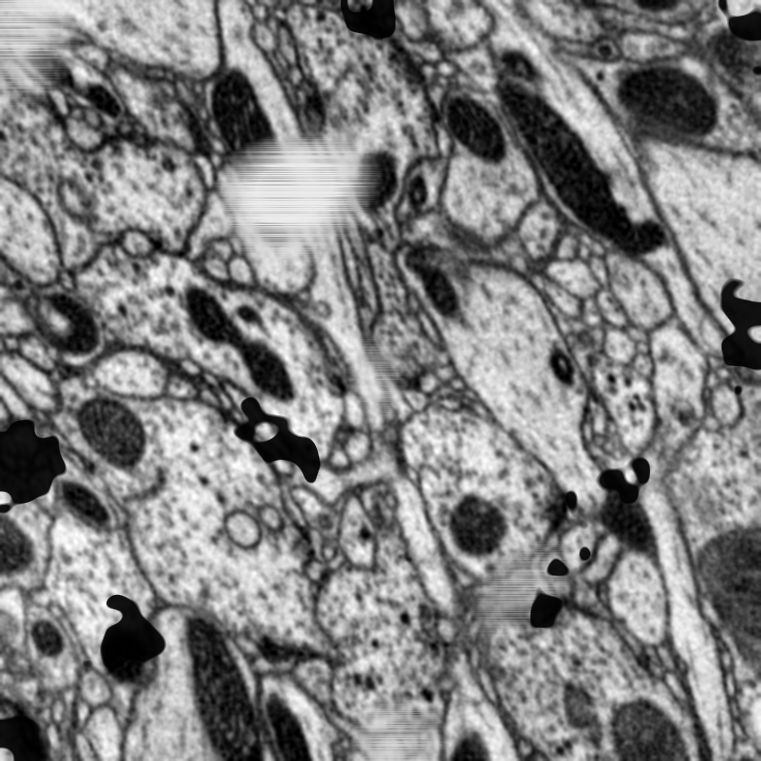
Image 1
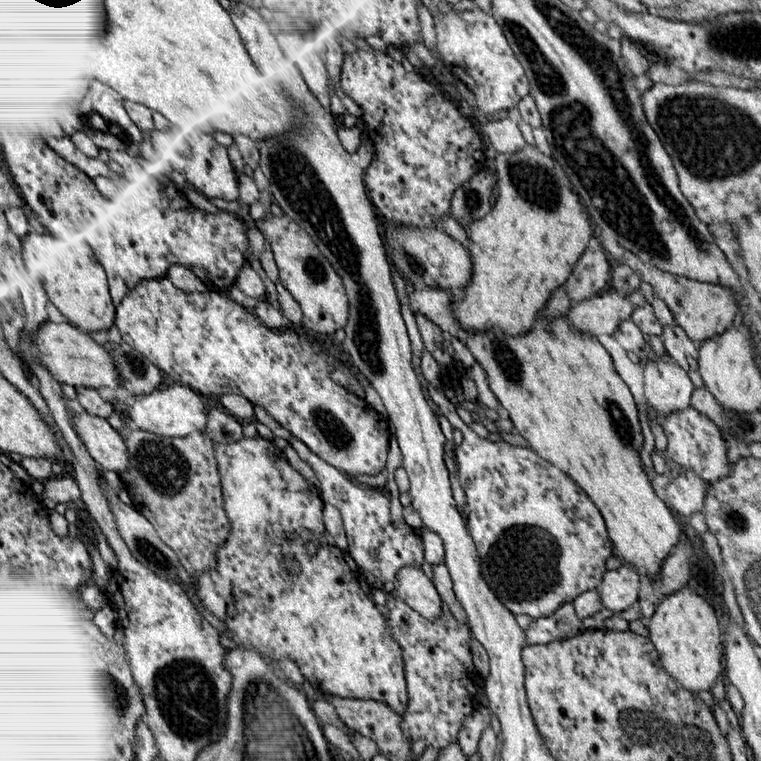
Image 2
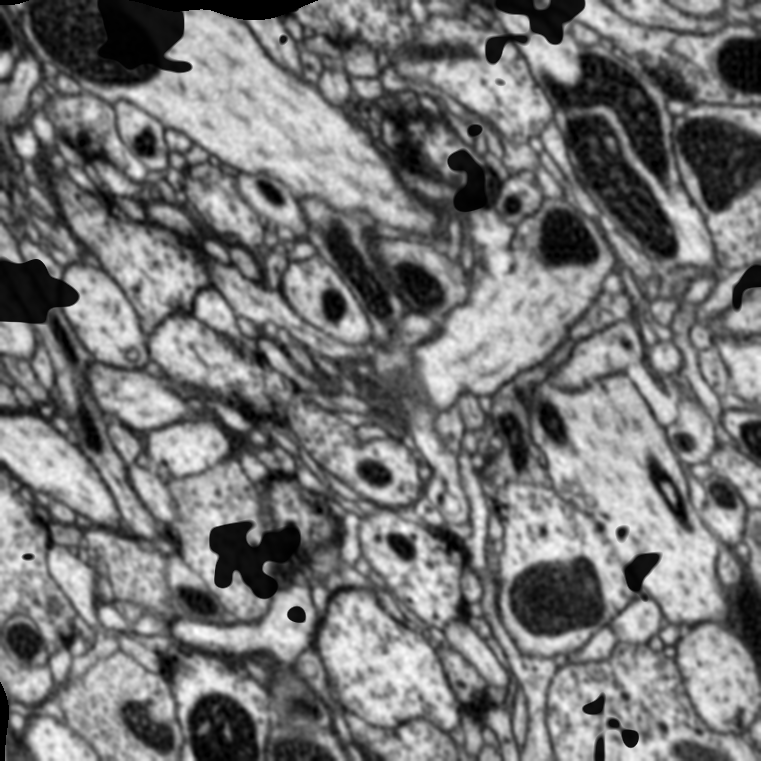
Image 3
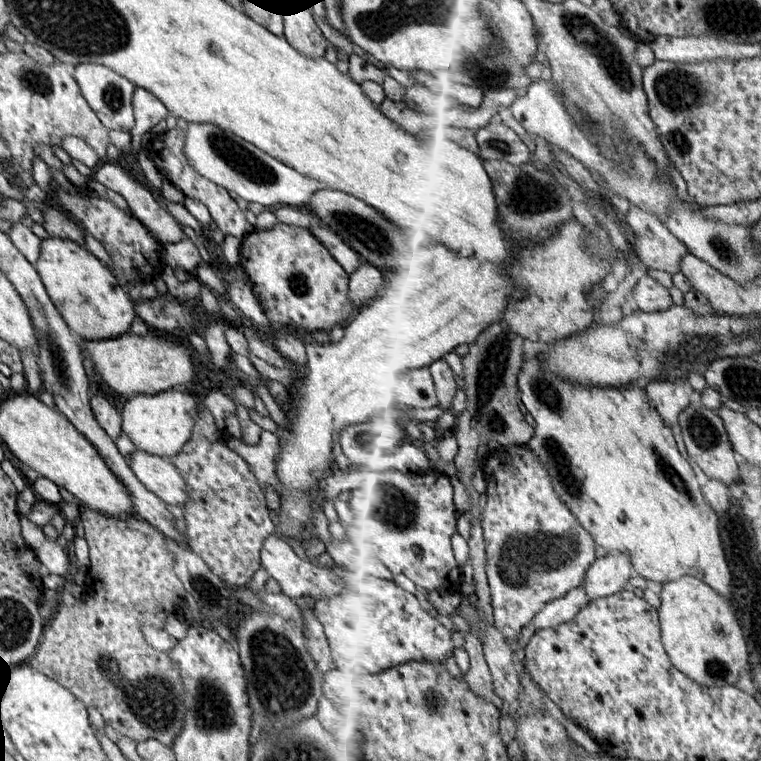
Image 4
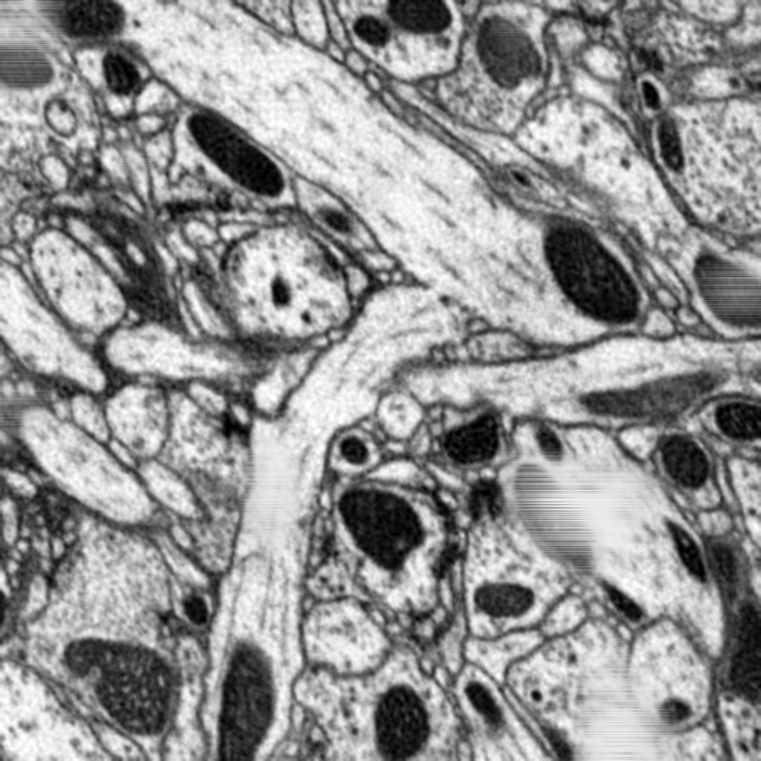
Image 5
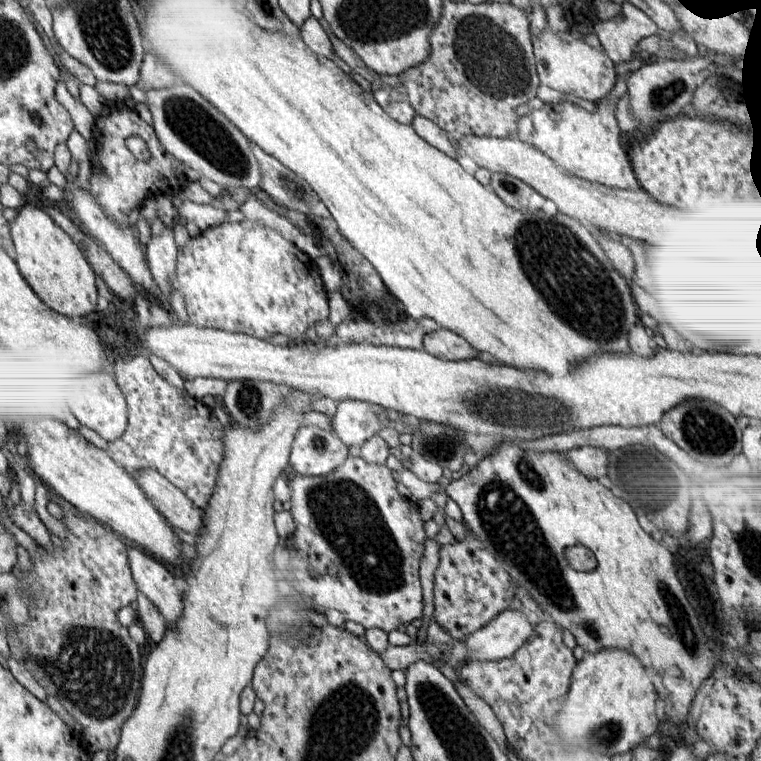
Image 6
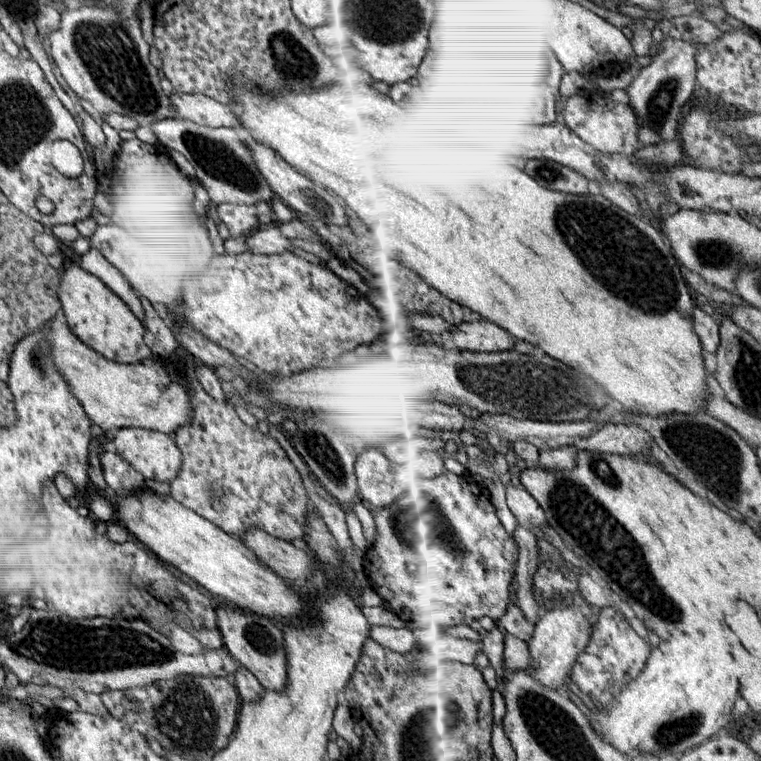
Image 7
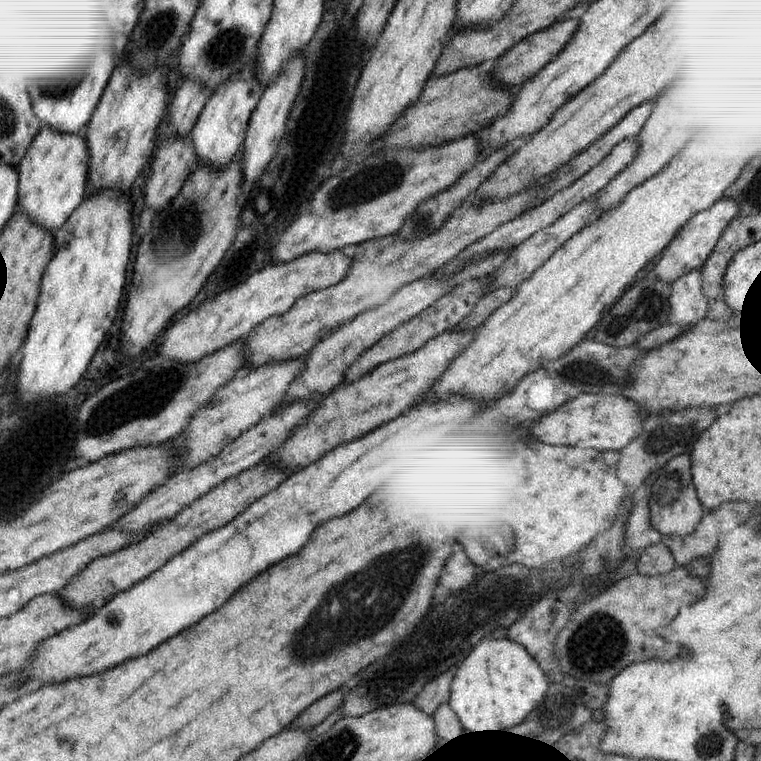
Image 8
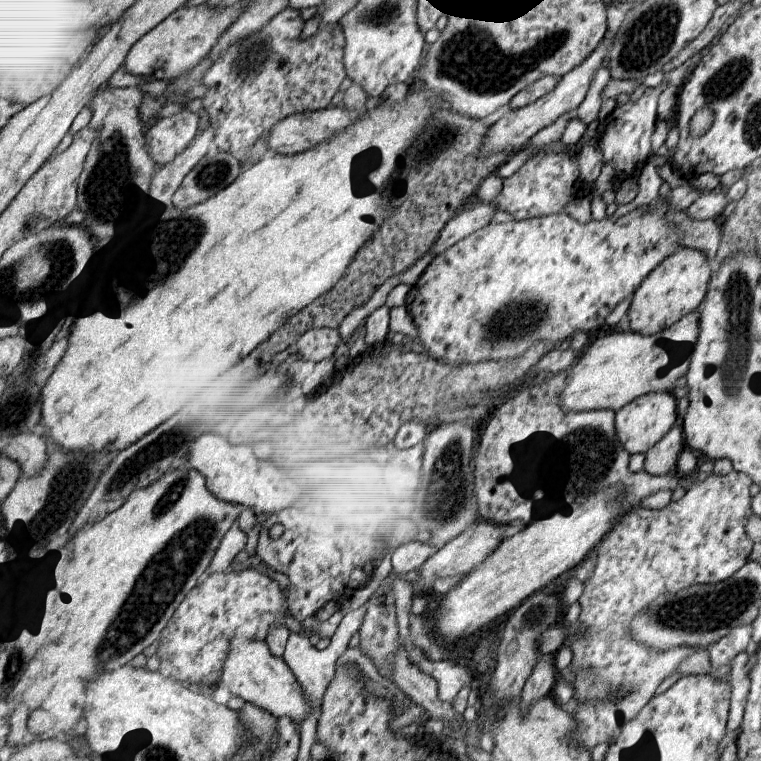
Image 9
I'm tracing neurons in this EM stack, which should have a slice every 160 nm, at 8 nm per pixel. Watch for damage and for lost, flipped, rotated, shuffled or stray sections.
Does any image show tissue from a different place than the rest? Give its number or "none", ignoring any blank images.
8

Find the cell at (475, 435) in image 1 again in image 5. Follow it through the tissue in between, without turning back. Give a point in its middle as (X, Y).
(509, 582)

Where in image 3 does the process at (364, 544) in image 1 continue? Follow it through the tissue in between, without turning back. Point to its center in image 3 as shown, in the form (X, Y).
(461, 637)

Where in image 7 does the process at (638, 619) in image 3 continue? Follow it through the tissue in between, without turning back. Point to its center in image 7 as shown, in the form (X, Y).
(560, 636)

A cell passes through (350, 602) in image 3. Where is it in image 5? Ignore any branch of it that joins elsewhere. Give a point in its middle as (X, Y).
(340, 635)

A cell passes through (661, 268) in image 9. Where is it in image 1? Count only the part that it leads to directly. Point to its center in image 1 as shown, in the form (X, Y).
(17, 222)

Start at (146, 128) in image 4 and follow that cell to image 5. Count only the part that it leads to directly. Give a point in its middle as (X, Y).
(155, 98)

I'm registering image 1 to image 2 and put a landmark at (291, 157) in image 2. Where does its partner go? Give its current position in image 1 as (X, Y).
(242, 115)

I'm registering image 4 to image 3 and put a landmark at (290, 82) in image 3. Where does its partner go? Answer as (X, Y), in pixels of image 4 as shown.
(259, 49)

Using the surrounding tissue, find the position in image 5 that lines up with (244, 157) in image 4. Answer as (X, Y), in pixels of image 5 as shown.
(244, 159)

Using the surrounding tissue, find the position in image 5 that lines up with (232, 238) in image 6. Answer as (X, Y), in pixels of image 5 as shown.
(258, 247)

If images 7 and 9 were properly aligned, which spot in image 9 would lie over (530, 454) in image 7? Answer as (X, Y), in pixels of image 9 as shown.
(255, 460)

